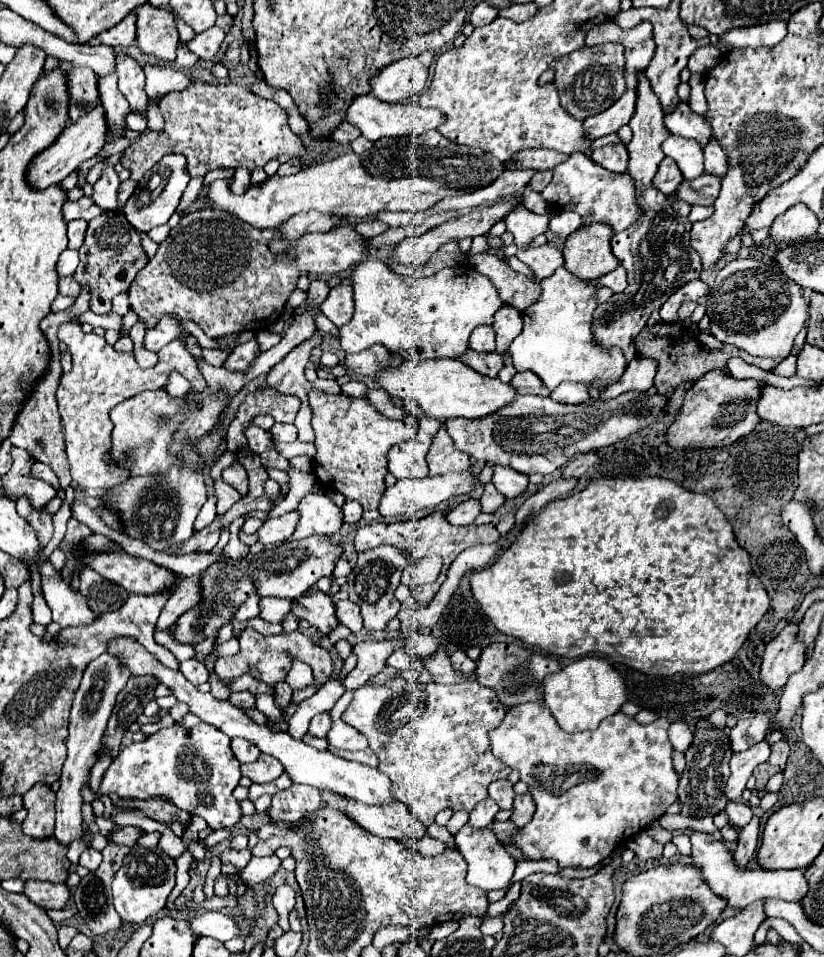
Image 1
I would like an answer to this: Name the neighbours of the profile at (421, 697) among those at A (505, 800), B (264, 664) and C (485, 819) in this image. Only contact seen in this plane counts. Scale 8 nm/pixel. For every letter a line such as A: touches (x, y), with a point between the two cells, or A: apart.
A: touches (492, 782)
B: apart
C: touches (478, 802)

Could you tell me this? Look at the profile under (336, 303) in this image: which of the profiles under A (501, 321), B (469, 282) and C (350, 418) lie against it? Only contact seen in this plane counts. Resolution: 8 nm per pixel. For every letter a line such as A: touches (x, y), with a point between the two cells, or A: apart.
A: apart
B: touches (353, 301)
C: apart

